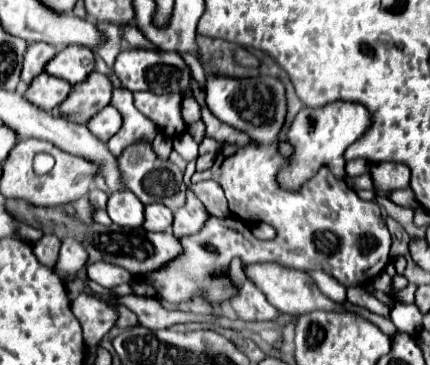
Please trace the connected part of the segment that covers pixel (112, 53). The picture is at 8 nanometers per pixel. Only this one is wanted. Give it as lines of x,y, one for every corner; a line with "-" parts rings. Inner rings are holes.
96,22
96,28
104,36
104,40
98,46
98,56
112,68
118,52
122,50
120,28
116,24
108,24
108,22

